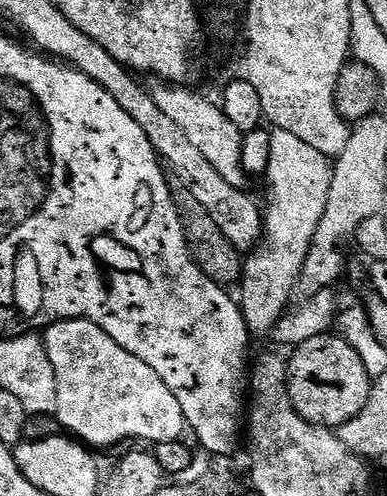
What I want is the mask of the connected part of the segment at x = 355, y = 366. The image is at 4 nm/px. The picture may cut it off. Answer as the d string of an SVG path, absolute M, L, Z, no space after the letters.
M336 332L315 335L315 339L307 339L307 343L296 346L289 357L288 389L294 410L307 423L332 431L340 430L363 407L369 398L371 378L364 366L360 353L353 350Z

